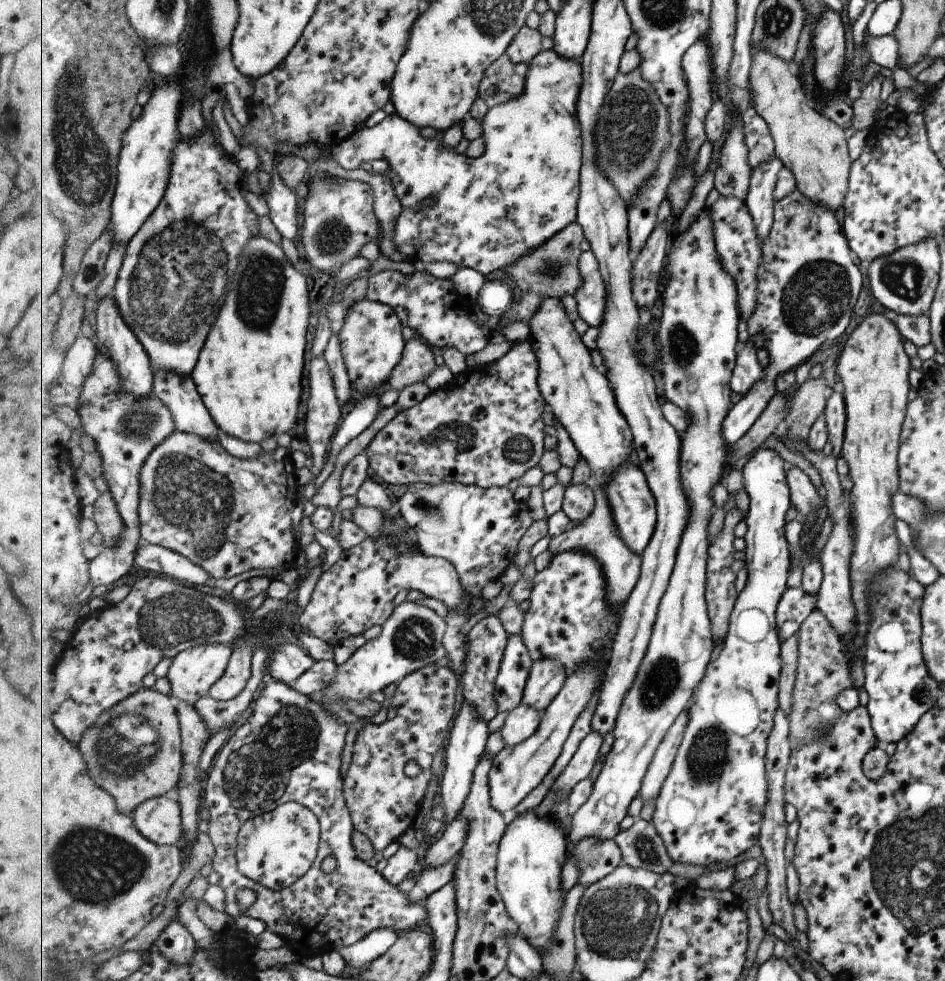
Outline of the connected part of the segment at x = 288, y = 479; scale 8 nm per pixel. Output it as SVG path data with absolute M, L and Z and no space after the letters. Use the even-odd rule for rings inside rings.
M173 433L142 466L139 509L142 540L186 556L214 578L239 576L253 568L295 568L292 562L301 551L291 522L291 512L299 498L295 472L289 446L277 445L273 452L263 451L258 457L242 459L231 454L220 442L195 433Z

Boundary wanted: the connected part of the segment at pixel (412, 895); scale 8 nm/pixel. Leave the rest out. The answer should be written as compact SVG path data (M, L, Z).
M460 854L454 857L450 863L436 869L425 868L416 885L408 894L408 898L414 903L426 904L427 899L430 898L435 891L452 882L459 857Z

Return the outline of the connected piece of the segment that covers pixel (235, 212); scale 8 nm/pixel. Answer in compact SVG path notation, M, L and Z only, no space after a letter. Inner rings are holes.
M209 126L196 139L181 136L165 196L129 242L113 292L124 321L149 353L155 371L161 369L191 377L197 368L211 326L217 322L219 310L225 302L227 286L234 280L241 251L251 239L261 235L259 216L243 196L247 190L251 190L251 186L247 186L247 174L237 164L236 155L227 156L220 150Z

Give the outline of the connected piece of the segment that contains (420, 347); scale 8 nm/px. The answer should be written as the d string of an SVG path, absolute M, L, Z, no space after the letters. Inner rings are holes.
M419 335L408 340L402 361L395 367L388 384L391 388L402 390L417 383L424 383L437 368L435 350Z

